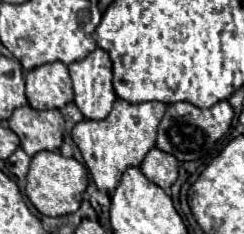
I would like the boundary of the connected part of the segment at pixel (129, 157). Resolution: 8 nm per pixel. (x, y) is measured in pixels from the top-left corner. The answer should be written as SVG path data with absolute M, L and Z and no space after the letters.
M116 100L112 112L106 120L82 120L72 130L72 140L82 152L82 158L102 194L114 192L122 174L130 166L140 166L142 158L156 144L156 130L166 112L166 104L162 102L144 102L130 104L126 100Z

